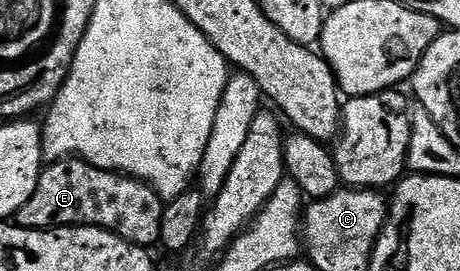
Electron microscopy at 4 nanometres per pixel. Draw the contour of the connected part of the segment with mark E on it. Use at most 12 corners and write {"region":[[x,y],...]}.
{"region":[[86,160],[43,167],[20,228],[157,245],[164,201]]}

